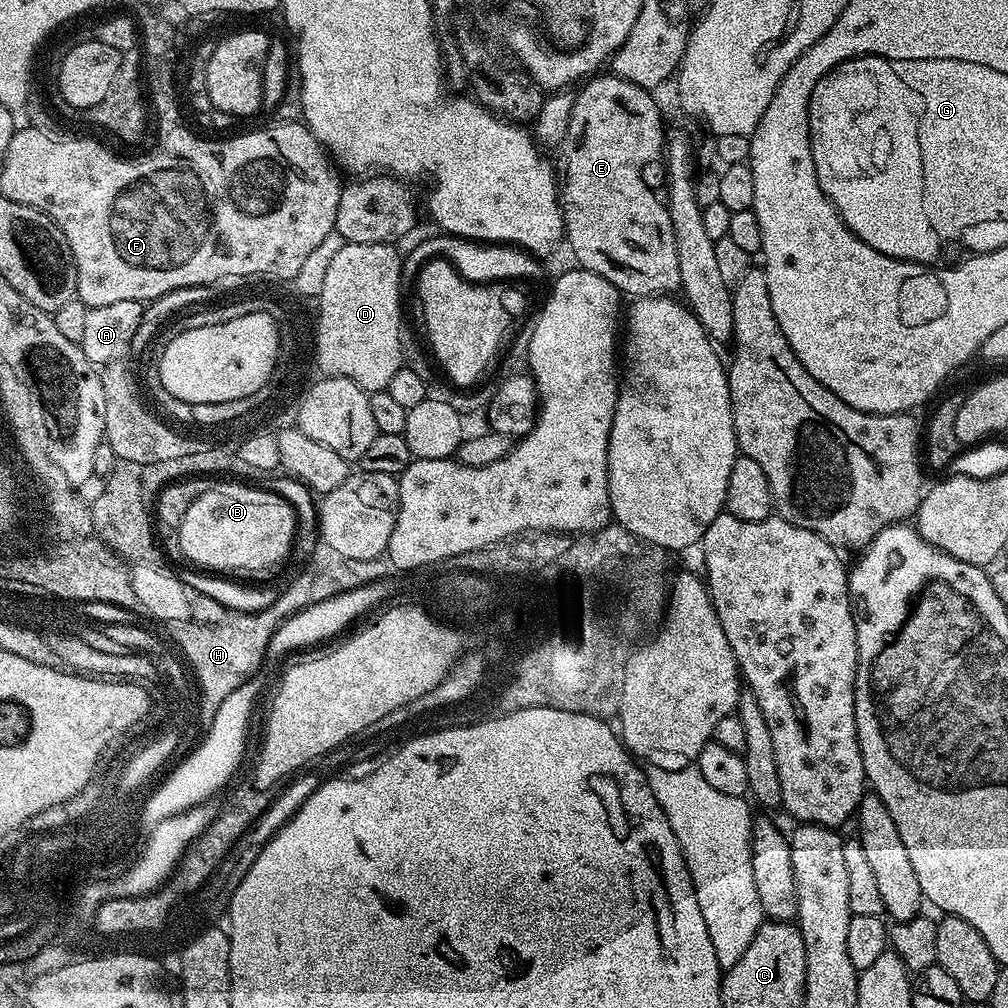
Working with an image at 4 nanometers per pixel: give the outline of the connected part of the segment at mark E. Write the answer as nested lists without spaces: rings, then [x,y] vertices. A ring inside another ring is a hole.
[[[596,74],[583,85],[584,89],[575,93],[570,110],[570,122],[566,126],[566,138],[558,145],[560,164],[558,160],[558,199],[560,211],[564,213],[564,231],[566,244],[572,247],[576,255],[575,263],[579,267],[590,270],[606,282],[610,282],[625,297],[639,298],[641,296],[662,296],[680,292],[680,275],[678,274],[678,254],[674,242],[674,226],[670,226],[670,210],[668,209],[668,189],[666,187],[666,131],[664,120],[660,117],[660,108],[651,91],[621,76]]]

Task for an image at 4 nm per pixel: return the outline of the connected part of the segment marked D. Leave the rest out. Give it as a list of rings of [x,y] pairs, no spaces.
[[[345,243],[342,250],[338,250],[338,255],[330,261],[330,267],[326,270],[326,282],[322,282],[321,302],[324,307],[322,322],[320,326],[319,353],[320,361],[323,361],[326,367],[326,373],[329,376],[341,376],[350,382],[357,384],[363,392],[369,394],[374,392],[383,392],[390,386],[390,378],[398,374],[398,370],[405,363],[404,348],[400,345],[400,290],[402,283],[400,281],[400,265],[402,261],[401,253],[396,253],[397,245],[390,244],[349,244]]]

